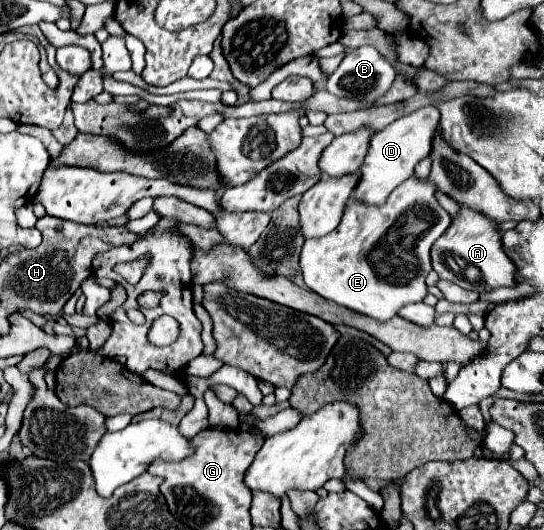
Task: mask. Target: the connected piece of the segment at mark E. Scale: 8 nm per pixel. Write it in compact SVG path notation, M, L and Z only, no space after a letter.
M412 175L412 179L406 179L400 187L396 187L396 191L392 191L392 195L388 195L388 201L382 205L368 205L364 201L350 199L346 203L340 225L332 233L320 239L304 241L300 267L308 289L342 307L348 307L378 321L392 319L400 307L422 301L428 295L426 275L432 271L432 243L436 243L436 239L444 235L444 231L452 225L450 213L436 199L436 191L438 187L434 183L422 181Z

